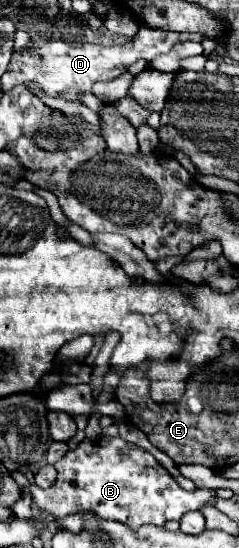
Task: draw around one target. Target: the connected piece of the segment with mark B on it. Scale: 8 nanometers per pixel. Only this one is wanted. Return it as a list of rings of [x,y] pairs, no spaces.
[[[120,436],[86,438],[76,450],[66,452],[66,456],[56,464],[56,470],[58,478],[54,486],[42,489],[31,484],[29,489],[34,506],[52,520],[88,510],[100,518],[122,522],[134,530],[146,524],[164,526],[164,522],[180,520],[184,512],[200,510],[216,500],[214,490],[196,488],[188,492],[180,488],[172,474],[162,468],[150,452],[122,440]]]

